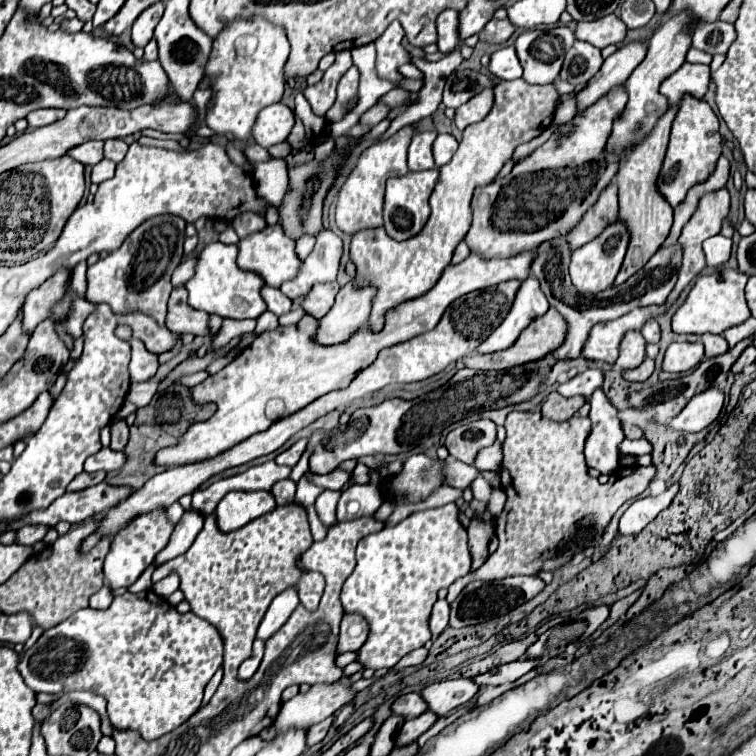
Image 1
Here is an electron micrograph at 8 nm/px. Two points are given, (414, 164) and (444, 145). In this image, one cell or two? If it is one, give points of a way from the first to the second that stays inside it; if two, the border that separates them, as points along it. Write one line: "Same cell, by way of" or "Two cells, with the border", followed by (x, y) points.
Two cells, with the border (435, 167), (433, 156), (433, 144), (435, 143), (438, 134)

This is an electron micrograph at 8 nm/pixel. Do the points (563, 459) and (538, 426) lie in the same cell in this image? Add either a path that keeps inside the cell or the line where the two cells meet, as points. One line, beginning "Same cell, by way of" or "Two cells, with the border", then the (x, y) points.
Same cell, by way of (552, 442)

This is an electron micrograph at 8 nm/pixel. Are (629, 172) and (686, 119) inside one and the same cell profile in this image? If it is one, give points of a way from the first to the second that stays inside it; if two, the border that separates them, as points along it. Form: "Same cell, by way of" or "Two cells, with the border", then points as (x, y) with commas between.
Two cells, with the border (674, 207), (671, 206), (668, 198), (665, 198), (665, 195), (659, 190), (658, 179), (660, 178), (666, 156), (672, 123), (678, 112), (678, 105)

